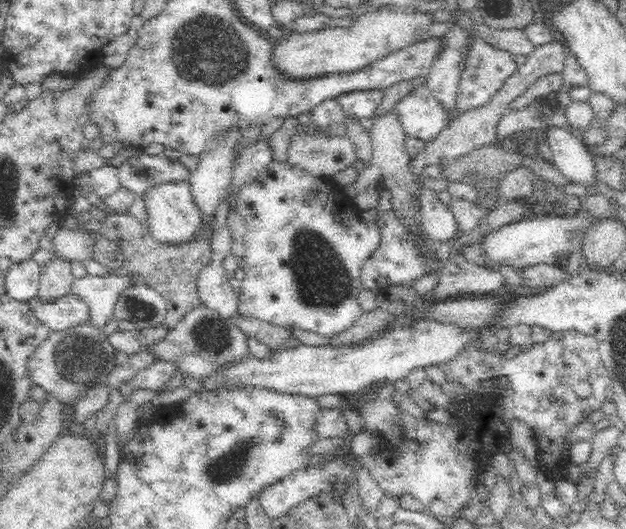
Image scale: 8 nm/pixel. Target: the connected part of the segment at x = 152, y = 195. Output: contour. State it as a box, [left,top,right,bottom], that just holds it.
[141,179,202,243]

